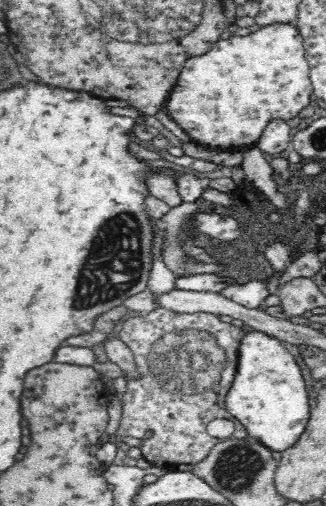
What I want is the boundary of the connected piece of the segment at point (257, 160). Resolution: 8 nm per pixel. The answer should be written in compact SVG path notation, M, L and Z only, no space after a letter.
M257 145L244 152L240 166L244 170L246 181L261 190L276 207L288 208L287 197L277 190L276 182L272 179L274 170Z

